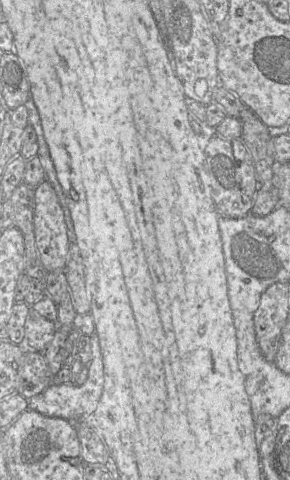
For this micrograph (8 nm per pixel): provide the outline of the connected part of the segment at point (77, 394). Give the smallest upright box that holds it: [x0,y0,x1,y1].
[28,332,104,423]

